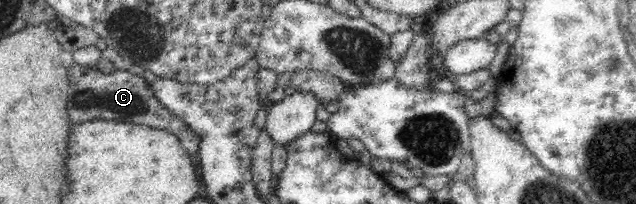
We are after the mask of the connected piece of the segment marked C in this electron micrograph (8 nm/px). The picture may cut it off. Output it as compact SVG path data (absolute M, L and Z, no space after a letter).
M72 64L67 68L69 93L67 96L67 116L72 125L82 124L88 120L113 120L130 124L143 124L150 128L165 130L178 137L182 148L188 154L198 151L200 137L180 118L172 114L154 96L151 83L146 82L139 70L117 70L113 74L102 74L95 67Z

